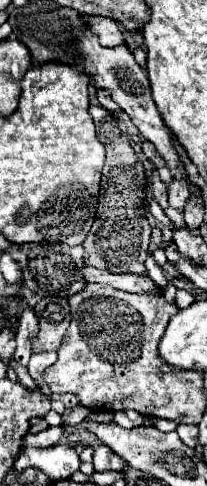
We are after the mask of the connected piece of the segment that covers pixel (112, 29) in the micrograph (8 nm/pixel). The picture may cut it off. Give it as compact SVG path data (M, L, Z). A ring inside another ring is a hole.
M88 16L87 25L99 37L99 43L103 47L117 47L117 45L125 43L123 33L119 31L119 27L113 19L102 16Z

